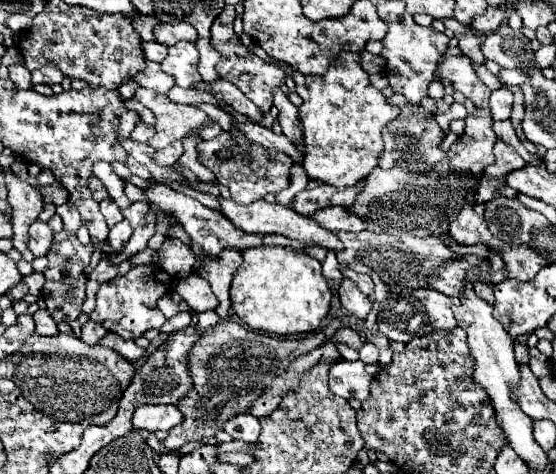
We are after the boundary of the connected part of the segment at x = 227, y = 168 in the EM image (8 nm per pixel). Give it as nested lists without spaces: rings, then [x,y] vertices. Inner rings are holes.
[[[221,132],[217,138],[205,140],[203,144],[197,146],[197,150],[199,150],[201,164],[207,166],[223,186],[229,188],[231,198],[237,204],[251,204],[255,200],[261,200],[269,192],[277,194],[283,188],[287,188],[287,184],[289,184],[289,170],[293,166],[293,160],[289,156],[285,156],[283,152],[277,152],[277,150],[267,150],[263,146],[255,146],[255,144],[251,144],[251,150],[245,152],[231,140],[229,132]],[[227,144],[231,146],[233,156],[231,158],[215,158],[215,152],[223,150]]]

